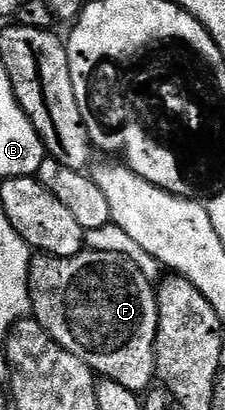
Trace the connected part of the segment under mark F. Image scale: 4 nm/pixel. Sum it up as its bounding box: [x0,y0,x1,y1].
[27,251,159,393]

